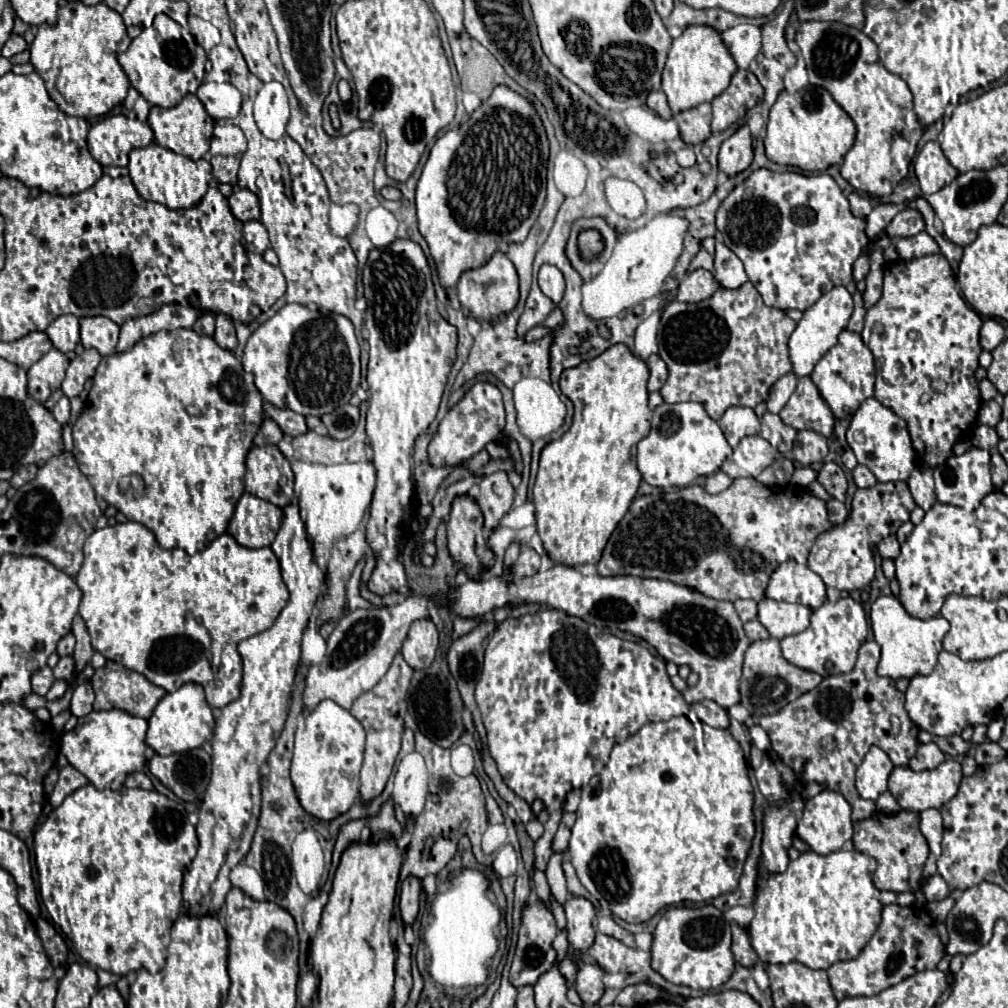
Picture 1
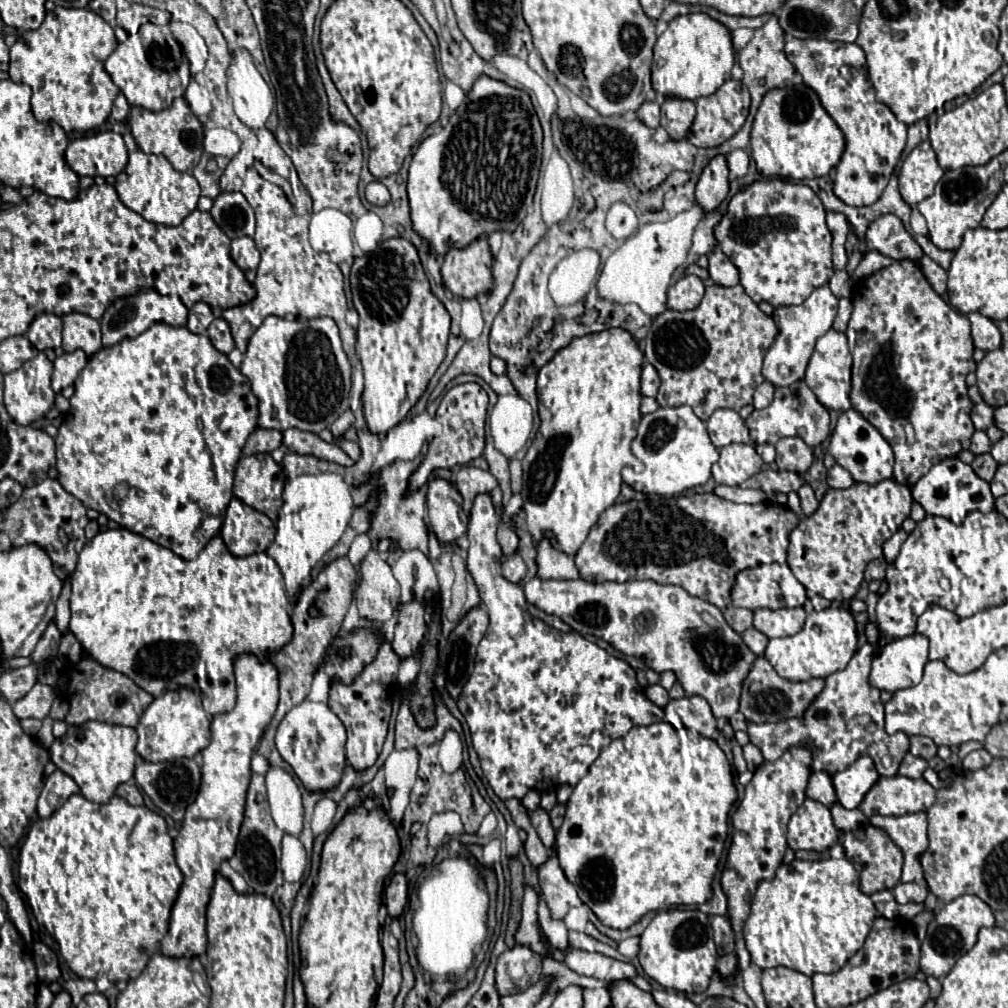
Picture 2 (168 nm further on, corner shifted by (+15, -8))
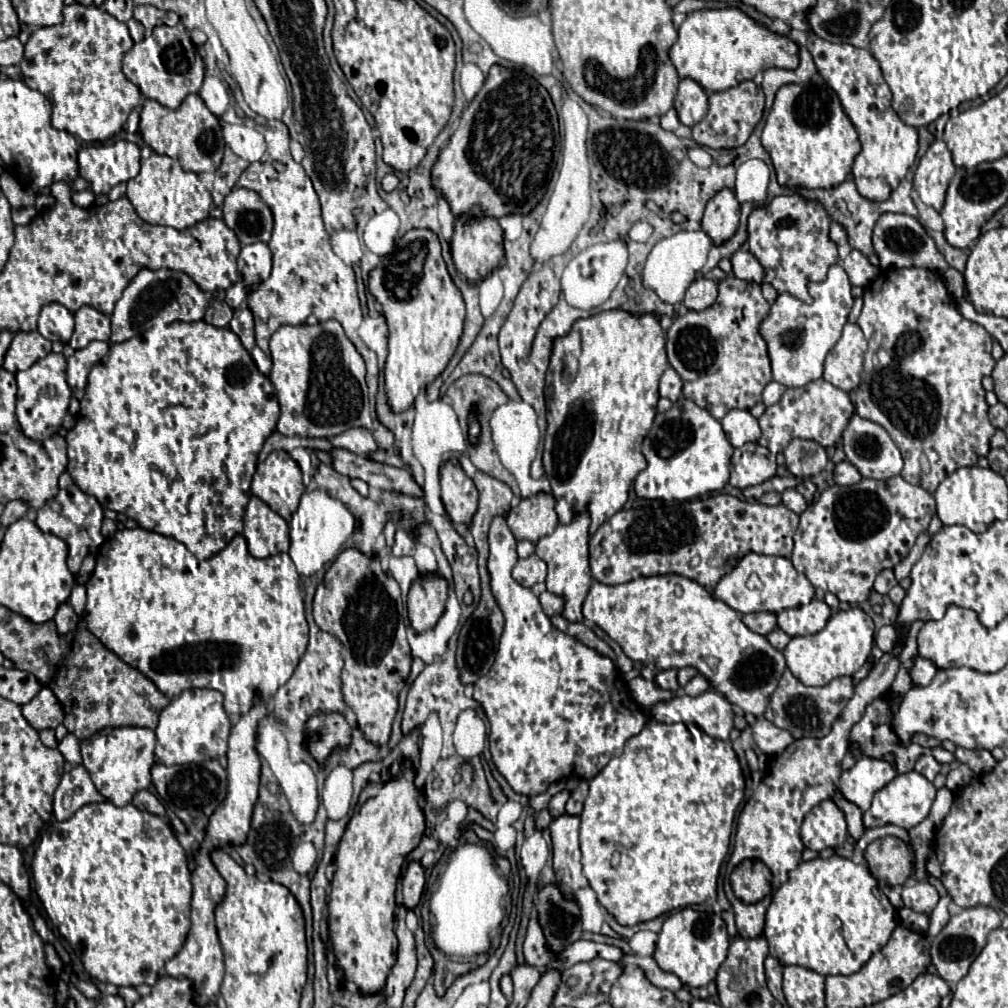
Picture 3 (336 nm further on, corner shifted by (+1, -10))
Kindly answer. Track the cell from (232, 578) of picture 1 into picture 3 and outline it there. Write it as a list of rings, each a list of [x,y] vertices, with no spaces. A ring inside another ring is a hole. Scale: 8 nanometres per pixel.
[[[125,528],[115,532],[111,538],[107,538],[99,552],[97,552],[97,564],[93,574],[89,576],[87,582],[87,628],[111,650],[115,652],[123,662],[131,664],[139,672],[143,672],[149,680],[155,682],[155,686],[169,698],[177,698],[183,690],[189,688],[213,688],[219,690],[225,696],[225,710],[229,714],[247,714],[259,698],[261,702],[269,702],[269,698],[277,692],[281,684],[285,684],[293,670],[295,664],[299,664],[305,648],[307,648],[307,620],[305,620],[305,606],[303,606],[303,596],[299,590],[299,574],[295,572],[295,564],[291,564],[291,558],[287,554],[275,554],[269,558],[253,558],[247,550],[247,542],[243,536],[235,536],[221,552],[207,560],[197,560],[181,542],[175,538],[145,530],[145,528]]]

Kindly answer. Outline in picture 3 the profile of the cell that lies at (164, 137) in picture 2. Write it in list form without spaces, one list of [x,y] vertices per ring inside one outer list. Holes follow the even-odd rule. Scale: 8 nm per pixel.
[[[189,94],[183,104],[175,110],[161,106],[157,100],[145,100],[139,120],[139,134],[147,146],[151,146],[157,154],[165,154],[177,158],[183,164],[185,172],[217,172],[223,160],[225,142],[219,118],[205,106],[199,94]]]

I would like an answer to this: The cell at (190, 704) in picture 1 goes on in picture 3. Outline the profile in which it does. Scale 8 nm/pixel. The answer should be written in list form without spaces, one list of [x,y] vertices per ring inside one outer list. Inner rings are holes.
[[[191,688],[181,692],[179,698],[171,700],[159,714],[155,728],[157,746],[155,756],[161,764],[191,764],[219,758],[227,752],[227,738],[231,732],[229,716],[223,708],[223,694],[209,688]]]

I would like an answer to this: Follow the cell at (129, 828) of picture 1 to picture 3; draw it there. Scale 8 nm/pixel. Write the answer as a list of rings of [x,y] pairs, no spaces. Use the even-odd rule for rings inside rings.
[[[111,802],[101,804],[87,804],[81,810],[77,810],[69,820],[65,822],[53,822],[51,830],[47,828],[39,840],[33,864],[31,864],[33,880],[35,880],[35,892],[41,901],[47,918],[58,929],[61,936],[71,944],[77,958],[83,962],[85,970],[99,982],[109,982],[115,986],[139,986],[139,984],[155,984],[159,976],[163,974],[165,962],[175,956],[187,938],[189,932],[189,912],[191,912],[191,872],[187,868],[187,854],[177,842],[169,822],[161,816],[141,812],[133,804],[127,804],[123,808],[117,808]]]

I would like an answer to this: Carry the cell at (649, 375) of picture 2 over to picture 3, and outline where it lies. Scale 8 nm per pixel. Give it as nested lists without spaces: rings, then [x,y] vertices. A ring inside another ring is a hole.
[[[667,368],[659,382],[659,394],[663,398],[669,398],[671,402],[677,402],[677,398],[681,396],[681,386],[683,386],[683,380],[679,378],[679,374],[673,368]]]

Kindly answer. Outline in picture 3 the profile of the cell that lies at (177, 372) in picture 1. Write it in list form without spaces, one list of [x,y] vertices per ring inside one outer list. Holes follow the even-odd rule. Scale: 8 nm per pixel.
[[[205,320],[199,322],[171,322],[161,328],[149,328],[147,332],[133,336],[121,344],[113,344],[107,356],[95,364],[89,372],[89,382],[85,388],[85,396],[81,400],[81,410],[77,414],[77,424],[73,430],[67,432],[67,454],[69,464],[67,472],[71,474],[73,482],[89,496],[95,496],[101,506],[123,512],[125,516],[137,520],[139,526],[145,530],[153,530],[163,536],[171,536],[183,542],[197,558],[211,558],[213,554],[221,552],[233,536],[241,534],[243,530],[243,512],[247,500],[251,498],[251,478],[257,466],[257,454],[261,452],[265,440],[275,432],[275,424],[279,420],[279,402],[275,396],[275,388],[267,376],[263,376],[251,354],[243,348],[239,336],[229,328],[215,328]]]

